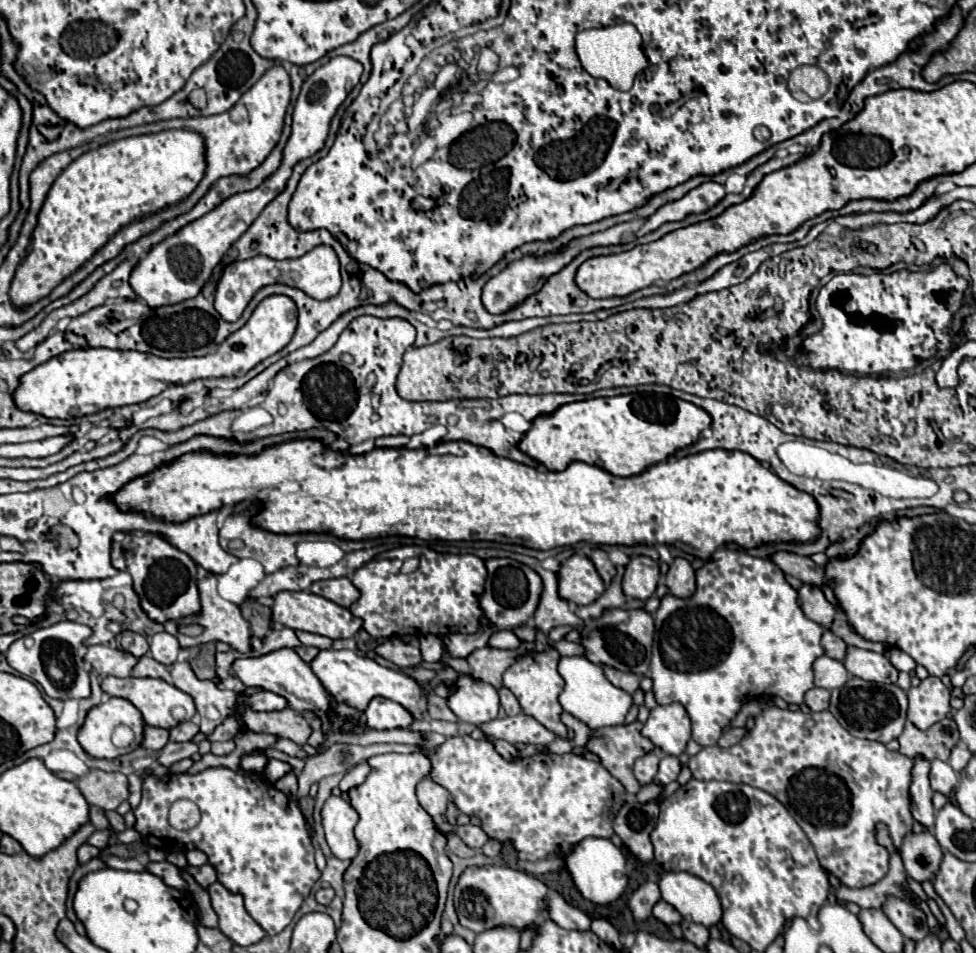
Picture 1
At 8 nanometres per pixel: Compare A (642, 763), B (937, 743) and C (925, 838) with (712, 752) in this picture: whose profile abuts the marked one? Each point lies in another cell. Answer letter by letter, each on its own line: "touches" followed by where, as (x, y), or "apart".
A: apart
B: touches (906, 755)
C: touches (903, 837)

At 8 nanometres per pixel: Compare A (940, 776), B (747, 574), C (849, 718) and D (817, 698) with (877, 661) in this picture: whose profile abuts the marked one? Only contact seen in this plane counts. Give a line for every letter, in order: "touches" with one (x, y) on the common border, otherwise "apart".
A: apart
B: apart
C: touches (871, 680)
D: apart

